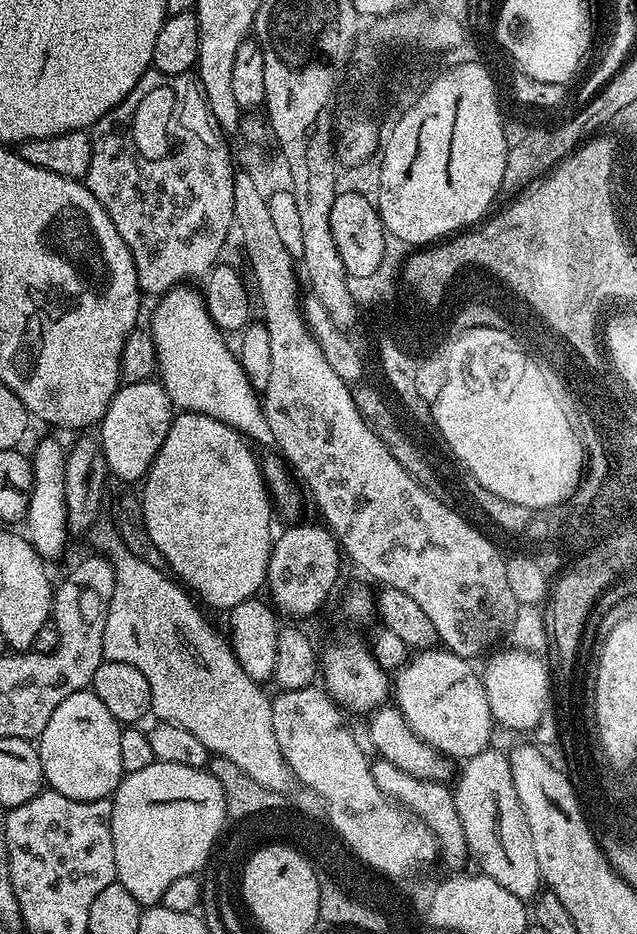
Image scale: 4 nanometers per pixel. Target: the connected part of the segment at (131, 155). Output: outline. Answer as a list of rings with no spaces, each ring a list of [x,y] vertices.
[[[155,70],[145,72],[122,103],[92,125],[90,135],[92,153],[86,183],[102,210],[110,214],[114,230],[118,230],[128,247],[141,293],[159,298],[171,288],[207,277],[221,259],[220,251],[228,235],[234,232],[236,172],[224,141],[226,134],[212,117],[199,79],[192,74],[171,76]]]

